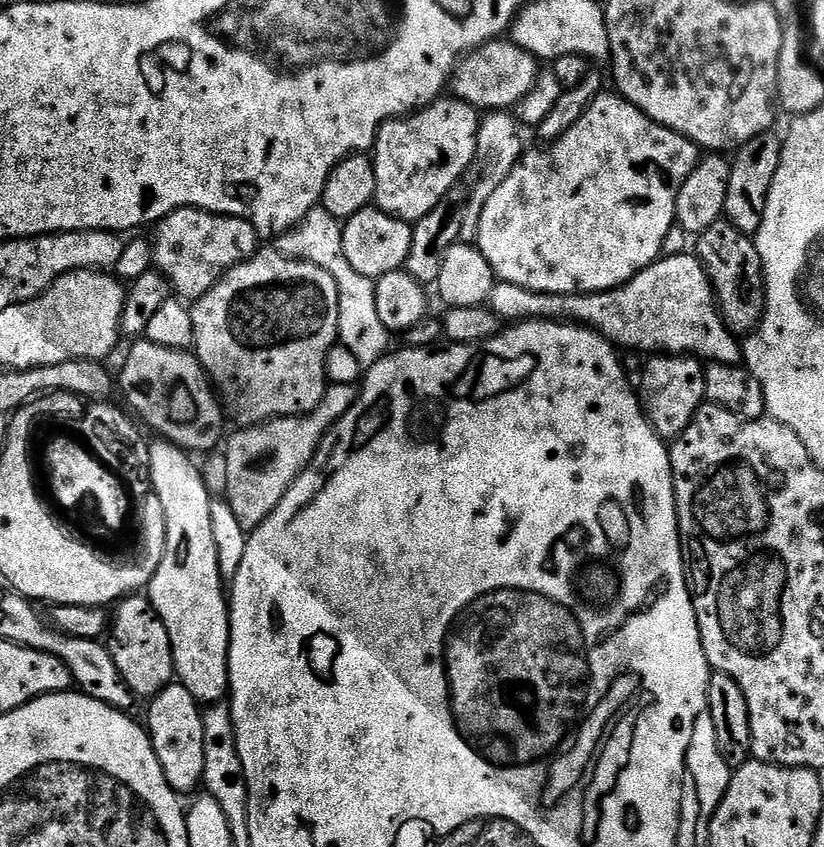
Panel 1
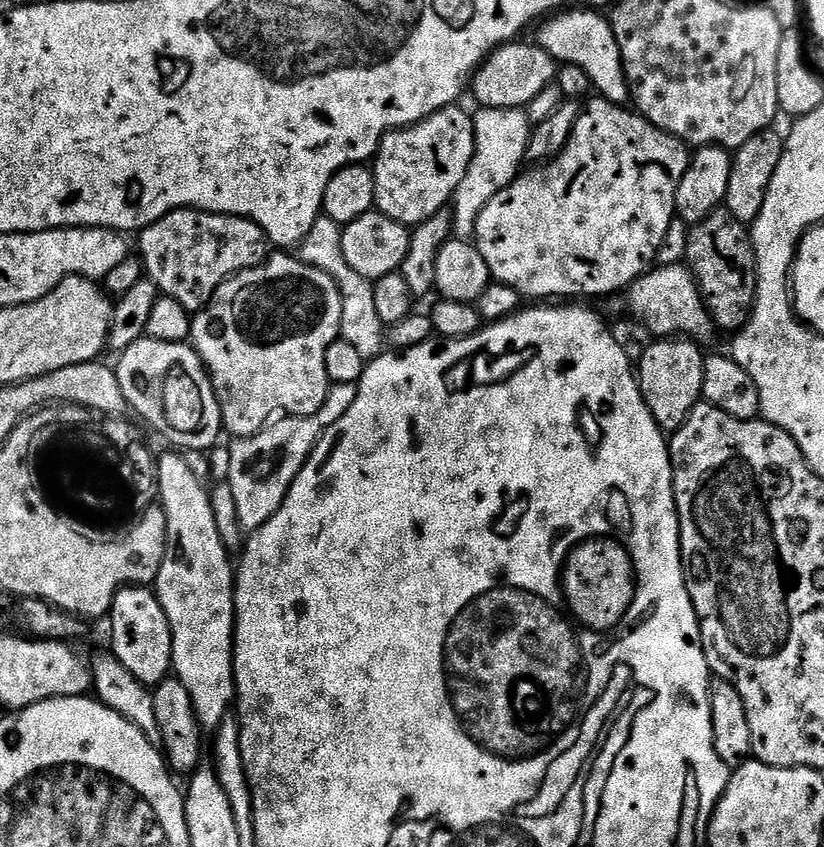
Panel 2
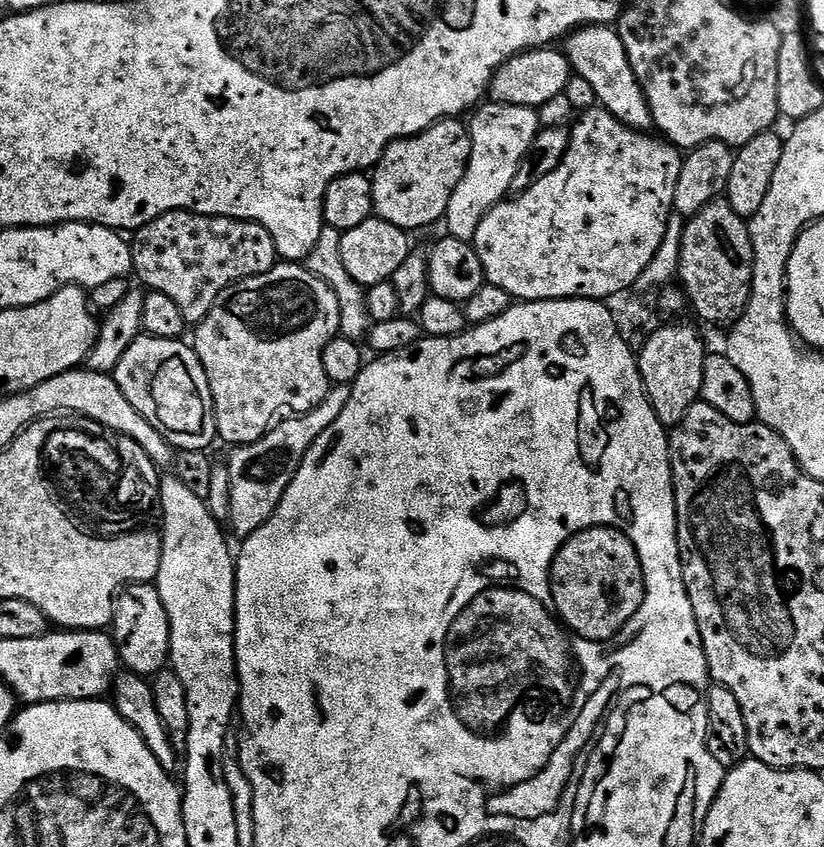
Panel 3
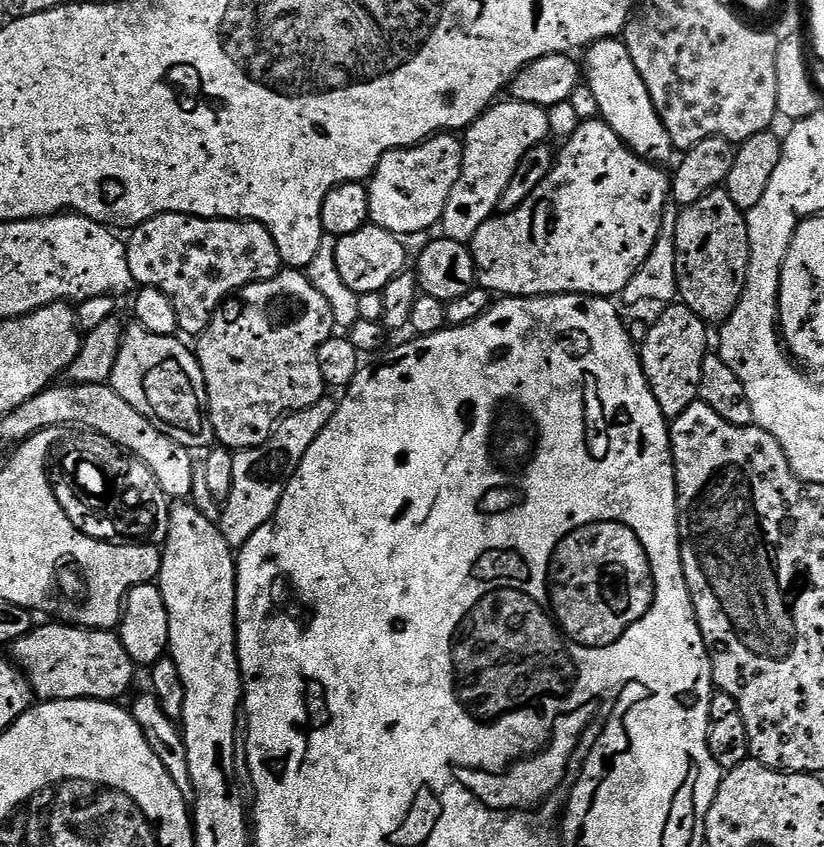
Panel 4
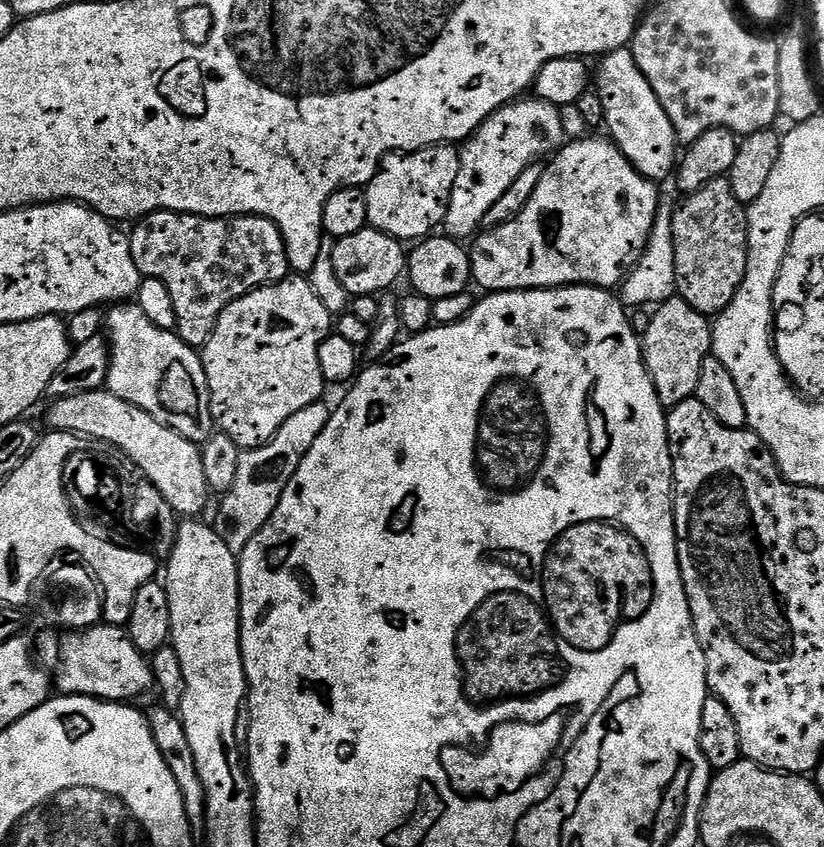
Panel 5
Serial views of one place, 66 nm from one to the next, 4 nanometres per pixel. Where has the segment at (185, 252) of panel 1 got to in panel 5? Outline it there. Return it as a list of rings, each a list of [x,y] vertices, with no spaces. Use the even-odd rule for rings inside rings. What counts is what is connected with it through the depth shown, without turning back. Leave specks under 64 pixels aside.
[[[152,212],[136,226],[130,232],[134,266],[138,266],[141,277],[162,282],[162,286],[170,290],[176,315],[174,331],[182,342],[197,350],[203,349],[210,334],[214,334],[216,320],[230,302],[256,288],[287,280],[290,275],[286,242],[278,226],[261,216],[191,216],[188,212]]]

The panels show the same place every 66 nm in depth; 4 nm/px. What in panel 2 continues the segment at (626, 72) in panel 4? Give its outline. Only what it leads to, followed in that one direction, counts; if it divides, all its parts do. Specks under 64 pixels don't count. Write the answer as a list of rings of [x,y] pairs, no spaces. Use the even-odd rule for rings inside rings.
[[[583,6],[574,8],[557,11],[539,25],[539,28],[541,27],[540,37],[538,37],[540,48],[550,53],[560,64],[582,66],[582,70],[590,74],[593,89],[603,99],[615,104],[627,105],[630,100],[628,79],[622,66],[618,38],[614,38],[611,19],[599,11],[589,10]]]

